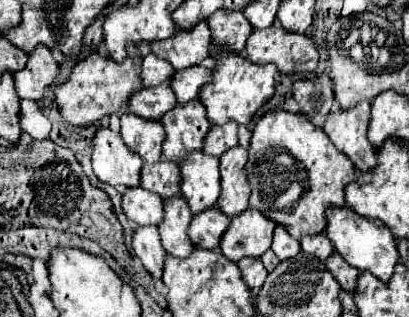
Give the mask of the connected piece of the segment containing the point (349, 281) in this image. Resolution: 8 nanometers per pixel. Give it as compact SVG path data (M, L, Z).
M337 251L331 253L331 257L325 261L327 269L333 273L333 277L339 281L341 289L345 291L353 291L355 285L357 285L357 275L359 275L359 269L349 265Z

